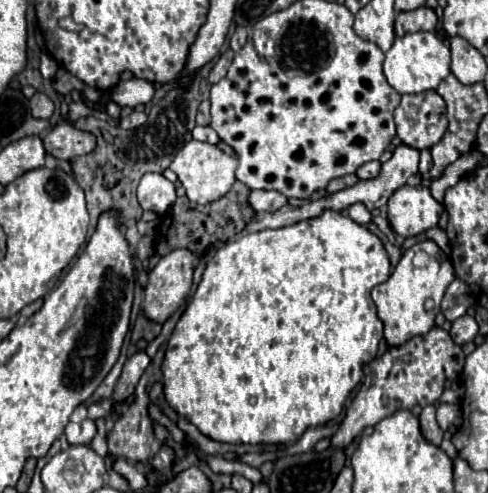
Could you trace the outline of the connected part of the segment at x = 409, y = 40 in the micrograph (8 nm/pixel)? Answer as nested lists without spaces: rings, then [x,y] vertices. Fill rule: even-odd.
[[[417,31],[417,33],[405,33],[403,37],[397,37],[393,47],[385,53],[383,61],[383,73],[387,77],[387,83],[397,93],[423,93],[429,89],[437,89],[437,85],[451,73],[449,71],[451,53],[445,47],[445,43],[431,31]]]

